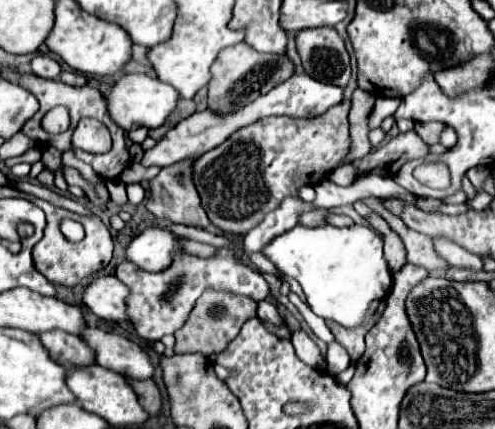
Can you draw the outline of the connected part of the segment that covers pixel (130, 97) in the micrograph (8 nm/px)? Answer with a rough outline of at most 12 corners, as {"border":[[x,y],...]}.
{"border":[[127,73],[107,95],[125,131],[167,121],[179,91],[159,77]]}

